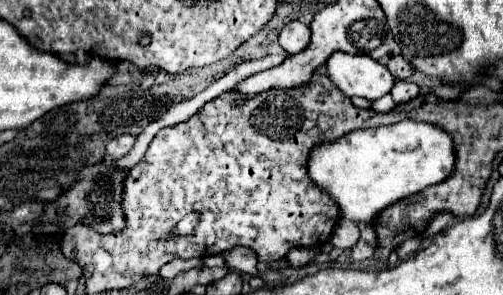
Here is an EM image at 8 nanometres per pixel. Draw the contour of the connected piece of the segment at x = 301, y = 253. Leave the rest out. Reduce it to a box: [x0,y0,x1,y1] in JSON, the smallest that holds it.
[288,247,318,267]

